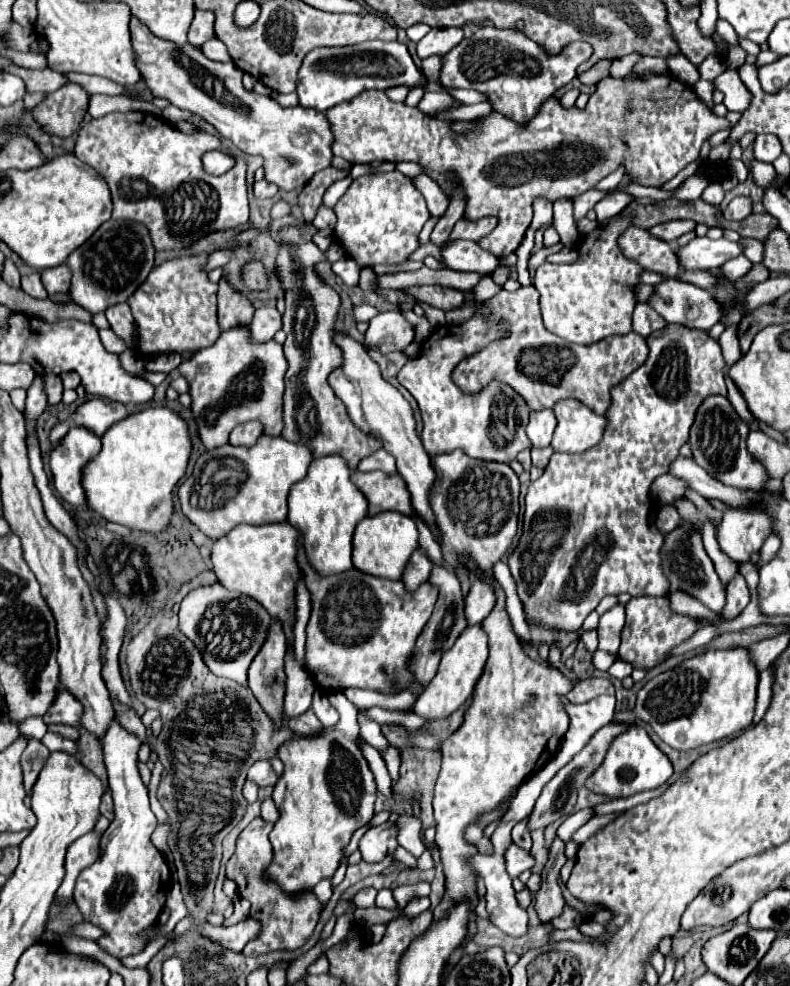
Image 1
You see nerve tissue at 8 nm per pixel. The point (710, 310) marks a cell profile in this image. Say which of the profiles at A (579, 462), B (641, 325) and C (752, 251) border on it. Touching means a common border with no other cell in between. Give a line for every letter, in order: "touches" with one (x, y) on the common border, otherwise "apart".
A: touches (686, 326)
B: touches (657, 312)
C: apart

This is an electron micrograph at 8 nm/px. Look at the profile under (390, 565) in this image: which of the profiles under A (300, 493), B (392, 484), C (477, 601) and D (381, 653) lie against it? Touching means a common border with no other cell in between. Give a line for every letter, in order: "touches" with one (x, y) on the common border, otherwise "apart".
A: touches (352, 540)
B: touches (389, 510)
C: apart
D: touches (375, 575)

